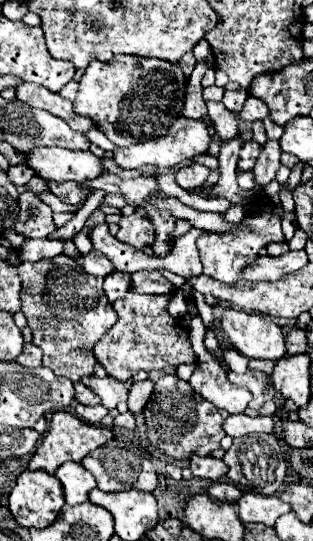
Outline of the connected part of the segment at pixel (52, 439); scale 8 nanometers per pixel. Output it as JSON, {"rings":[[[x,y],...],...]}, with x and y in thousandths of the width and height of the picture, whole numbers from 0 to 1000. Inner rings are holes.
{"rings":[[[173,762],[166,780],[160,780],[160,795],[147,799],[121,832],[109,835],[89,865],[96,869],[147,869],[153,876],[173,876],[204,854],[217,854],[217,850],[256,854],[268,843],[281,843],[294,832],[319,828],[326,821],[339,821],[358,810],[364,810],[364,802],[351,791],[275,784],[268,776],[256,776],[249,769],[236,769],[224,762]]]}

